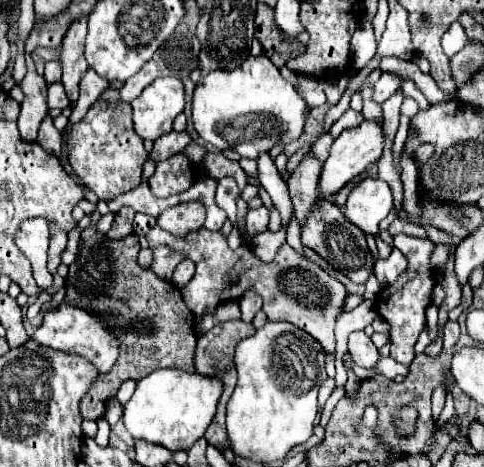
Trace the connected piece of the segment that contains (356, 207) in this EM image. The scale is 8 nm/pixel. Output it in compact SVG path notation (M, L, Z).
M366 178L356 184L346 200L346 218L366 234L376 234L378 224L392 212L390 186L380 178Z

